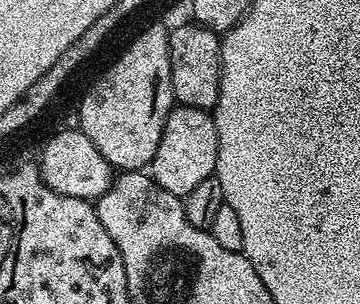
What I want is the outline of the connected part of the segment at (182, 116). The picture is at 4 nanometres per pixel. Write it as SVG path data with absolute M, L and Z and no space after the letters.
M174 105L167 116L167 124L163 124L163 136L159 136L159 148L155 148L155 156L151 163L151 177L159 184L159 188L167 188L175 197L184 199L203 180L214 177L217 168L217 129L213 123L213 115L208 110Z

